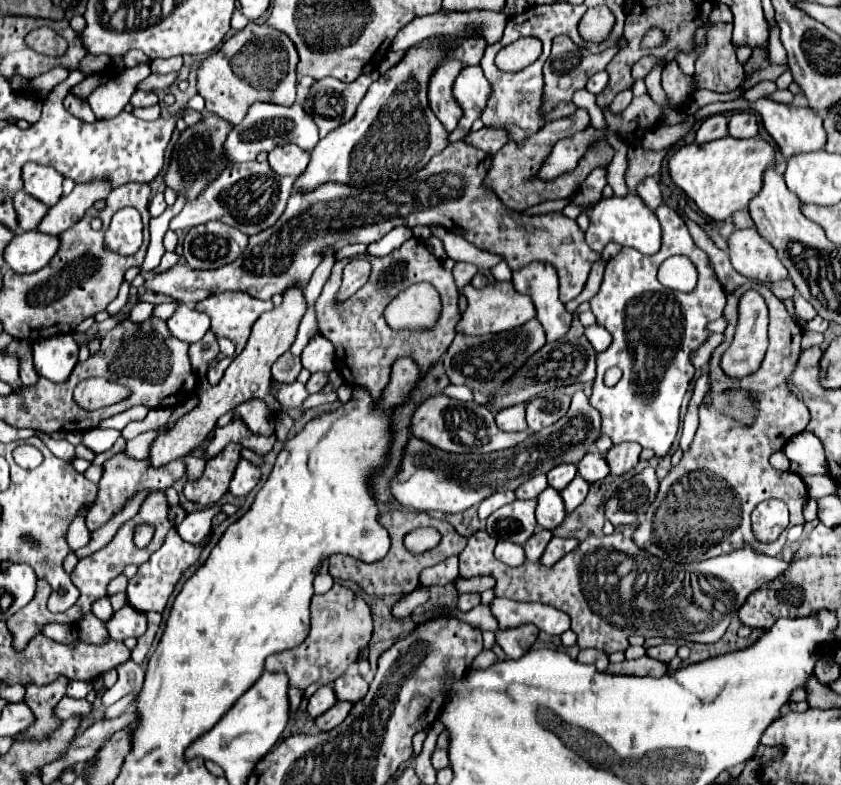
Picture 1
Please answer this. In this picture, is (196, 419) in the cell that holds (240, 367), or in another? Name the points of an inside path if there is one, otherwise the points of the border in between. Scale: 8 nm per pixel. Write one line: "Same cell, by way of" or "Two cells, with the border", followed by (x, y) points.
Same cell, by way of (234, 375), (230, 397), (209, 412)

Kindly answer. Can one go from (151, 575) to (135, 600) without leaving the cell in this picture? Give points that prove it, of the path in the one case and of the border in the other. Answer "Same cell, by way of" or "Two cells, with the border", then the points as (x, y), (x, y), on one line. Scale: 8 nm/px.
Same cell, by way of (143, 588)

